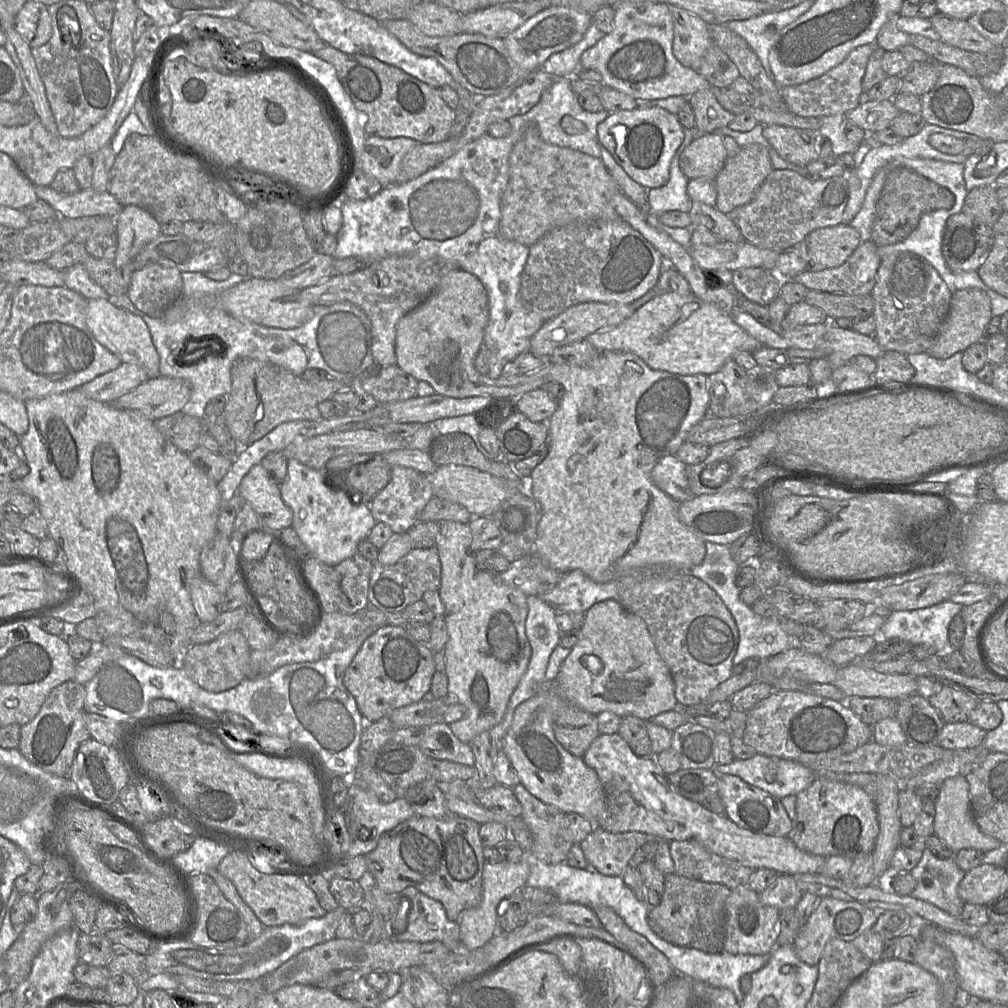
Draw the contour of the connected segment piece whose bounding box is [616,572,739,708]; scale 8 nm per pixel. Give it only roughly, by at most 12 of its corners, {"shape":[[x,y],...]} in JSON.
{"shape":[[690,572],[616,599],[648,626],[679,708],[732,676],[739,632]]}

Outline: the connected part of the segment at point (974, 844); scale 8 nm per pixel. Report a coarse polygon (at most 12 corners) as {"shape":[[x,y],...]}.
{"shape":[[961,775],[940,785],[934,834],[953,852],[1001,843],[975,823]]}

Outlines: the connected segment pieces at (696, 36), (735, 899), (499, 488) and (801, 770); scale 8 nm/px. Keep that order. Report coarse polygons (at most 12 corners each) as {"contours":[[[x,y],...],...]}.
{"contours":[[[668,7],[673,55],[697,69],[713,44],[709,25],[683,8]],[[749,886],[725,903],[724,951],[767,955],[781,911]],[[440,465],[426,476],[433,496],[493,516],[507,488],[493,475]],[[762,754],[716,764],[779,799],[816,778],[800,762]]]}

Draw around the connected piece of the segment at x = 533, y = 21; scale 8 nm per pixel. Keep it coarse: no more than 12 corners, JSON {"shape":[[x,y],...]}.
{"shape":[[550,7],[503,40],[530,73],[579,42],[593,14]]}

